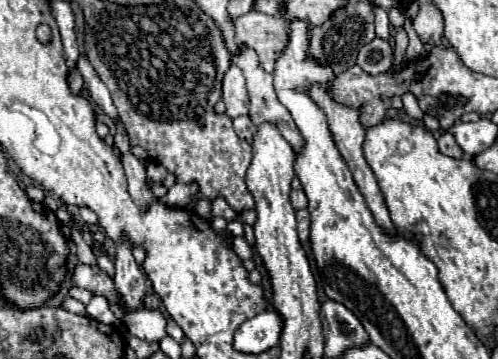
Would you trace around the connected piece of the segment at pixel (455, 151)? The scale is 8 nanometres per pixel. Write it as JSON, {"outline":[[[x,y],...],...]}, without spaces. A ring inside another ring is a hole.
{"outline":[[[442,131],[442,135],[438,137],[438,147],[440,147],[440,151],[442,151],[444,155],[454,157],[454,159],[460,159],[460,157],[464,155],[462,149],[458,147],[454,135],[450,135],[450,131]]]}

